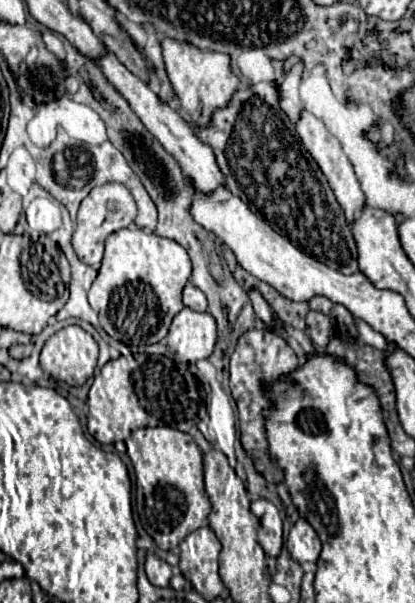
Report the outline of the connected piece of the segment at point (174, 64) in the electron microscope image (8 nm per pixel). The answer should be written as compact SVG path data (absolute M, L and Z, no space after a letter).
M167 37L161 39L161 45L167 75L173 85L175 97L179 99L181 113L185 113L195 127L207 127L211 123L211 115L217 109L227 107L227 103L231 103L231 95L235 95L239 87L239 77L235 77L229 67L229 55L201 51L189 43L181 43Z

